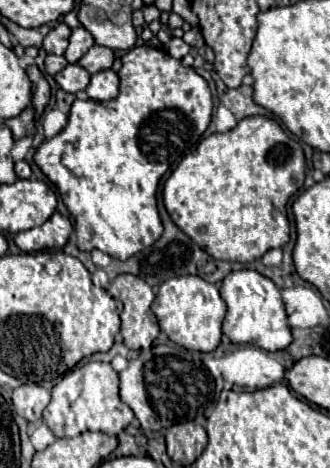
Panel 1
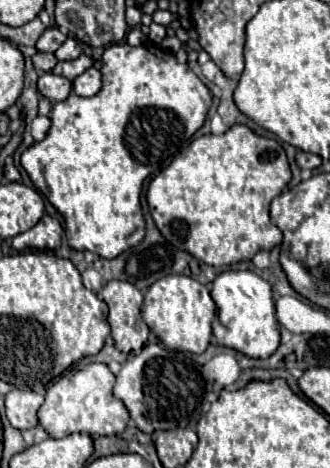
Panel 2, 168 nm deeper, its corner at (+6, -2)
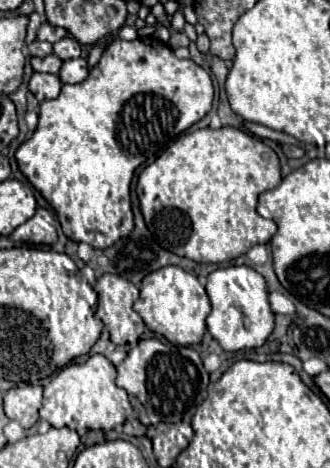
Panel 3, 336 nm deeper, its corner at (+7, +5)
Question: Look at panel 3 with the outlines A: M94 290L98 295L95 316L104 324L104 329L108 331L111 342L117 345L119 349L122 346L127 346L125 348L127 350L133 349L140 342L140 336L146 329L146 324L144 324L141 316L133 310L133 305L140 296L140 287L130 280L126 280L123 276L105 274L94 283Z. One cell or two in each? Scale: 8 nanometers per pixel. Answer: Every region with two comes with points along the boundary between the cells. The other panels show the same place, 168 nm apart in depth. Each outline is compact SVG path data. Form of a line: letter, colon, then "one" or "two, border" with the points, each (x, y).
A: one

